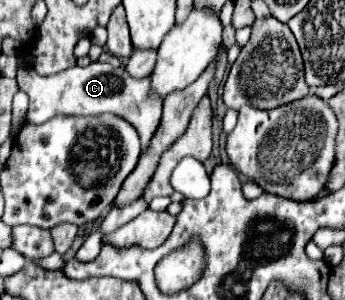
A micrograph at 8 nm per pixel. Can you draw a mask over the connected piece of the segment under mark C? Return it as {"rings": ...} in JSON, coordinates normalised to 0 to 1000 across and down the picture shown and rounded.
{"rings":[[[264,207],[258,220],[212,220],[154,253],[113,253],[96,227],[55,227],[49,273],[67,307],[84,320],[84,373],[78,407],[84,413],[125,413],[154,387],[252,387],[252,380],[299,380],[322,373],[391,420],[403,440],[409,473],[409,513],[426,500],[443,440],[461,420],[467,400],[467,360],[472,340],[438,313],[432,300],[432,260],[397,267],[374,260],[362,227],[333,227],[304,207]]]}

